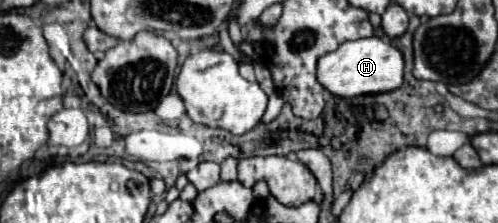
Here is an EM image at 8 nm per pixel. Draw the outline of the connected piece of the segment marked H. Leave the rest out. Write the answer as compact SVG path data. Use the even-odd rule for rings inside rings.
M381 37L347 41L339 49L319 57L317 81L329 93L333 93L335 97L341 97L341 99L387 93L387 91L401 87L401 83L403 83L403 57L387 39L381 39Z

